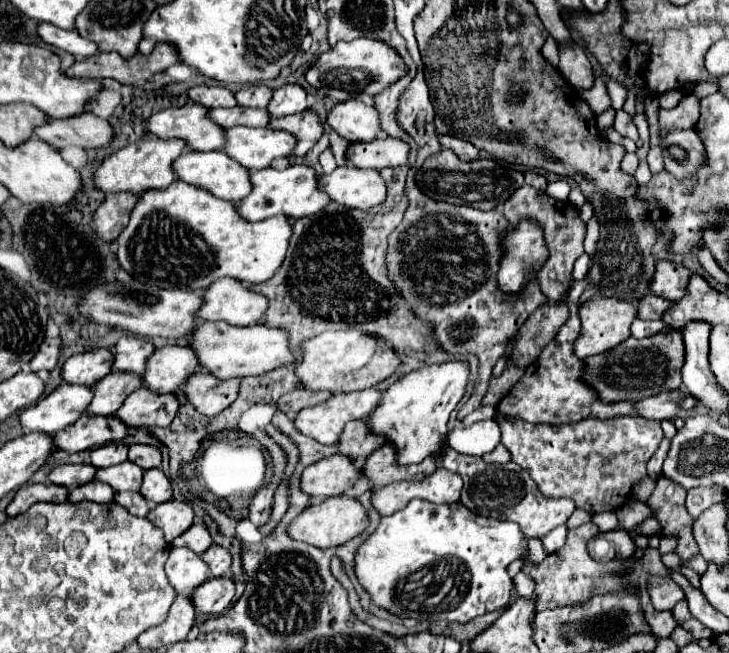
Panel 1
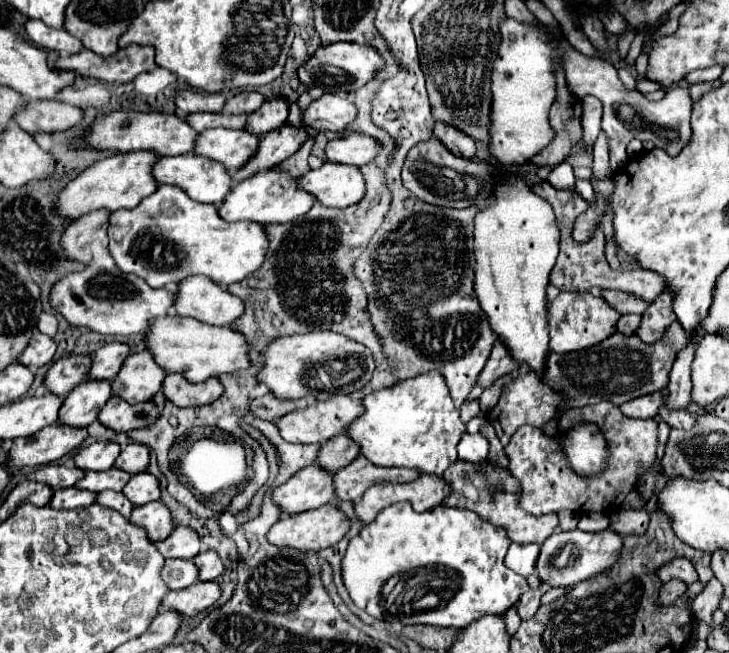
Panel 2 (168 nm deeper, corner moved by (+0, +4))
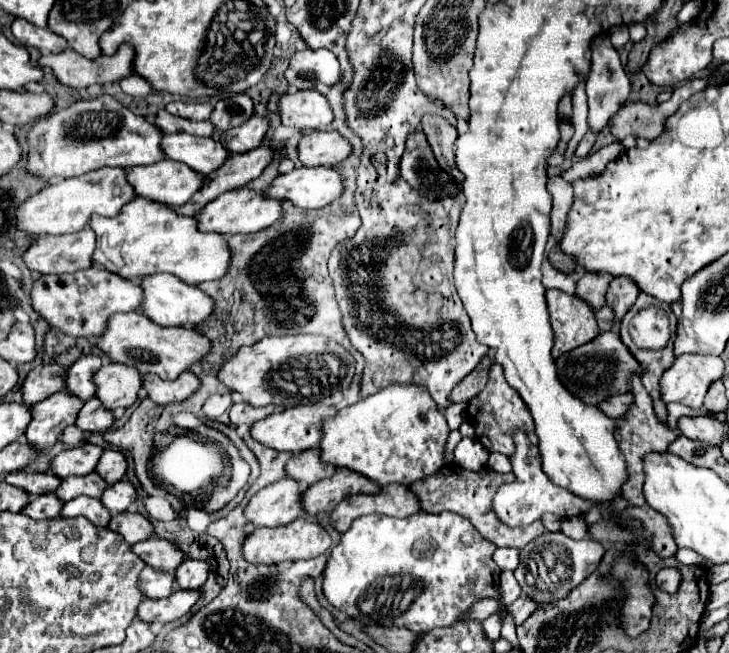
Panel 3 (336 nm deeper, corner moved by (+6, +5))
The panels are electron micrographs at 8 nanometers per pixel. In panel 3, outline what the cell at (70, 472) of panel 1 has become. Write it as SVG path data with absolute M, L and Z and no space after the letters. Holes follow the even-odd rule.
M17 471L5 477L5 481L9 485L15 485L23 491L27 491L31 497L43 495L43 493L53 493L57 489L57 485L61 483L59 477L55 477L53 473L25 473L25 471Z

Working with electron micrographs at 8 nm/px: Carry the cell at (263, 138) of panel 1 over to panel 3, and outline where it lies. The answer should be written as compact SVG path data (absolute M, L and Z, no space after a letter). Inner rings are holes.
M187 133L163 135L161 147L167 159L181 161L199 175L213 173L229 157L227 149L219 141L213 141L211 137L197 137Z

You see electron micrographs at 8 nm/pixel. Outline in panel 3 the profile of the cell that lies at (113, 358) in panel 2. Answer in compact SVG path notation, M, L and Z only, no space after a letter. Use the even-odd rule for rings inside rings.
M87 355L77 359L69 369L67 369L67 391L81 401L87 401L95 395L95 385L93 385L93 375L101 369L101 359L97 355Z

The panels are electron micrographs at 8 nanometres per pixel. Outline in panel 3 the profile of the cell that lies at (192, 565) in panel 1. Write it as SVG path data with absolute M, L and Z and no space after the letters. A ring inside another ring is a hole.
M145 567L139 575L139 591L143 591L147 599L169 597L175 591L173 583L175 583L173 573L163 573L153 567Z

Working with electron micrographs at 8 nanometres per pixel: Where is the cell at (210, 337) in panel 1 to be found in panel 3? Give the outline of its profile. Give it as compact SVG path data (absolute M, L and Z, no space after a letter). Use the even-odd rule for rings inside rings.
M113 313L107 319L107 329L97 337L95 343L113 363L135 367L141 375L155 373L161 379L177 379L189 365L199 363L209 353L211 343L193 327L161 327L149 321L143 313Z

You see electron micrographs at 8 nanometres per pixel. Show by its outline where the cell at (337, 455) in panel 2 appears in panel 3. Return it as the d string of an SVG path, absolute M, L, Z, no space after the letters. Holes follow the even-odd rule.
M309 449L295 453L291 461L285 465L285 477L295 479L301 487L309 487L325 477L331 477L335 473L335 467L323 465L319 461L319 449Z

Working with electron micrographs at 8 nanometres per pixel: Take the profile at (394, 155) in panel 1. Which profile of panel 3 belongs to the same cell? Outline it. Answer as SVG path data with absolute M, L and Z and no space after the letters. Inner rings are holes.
M311 131L299 141L299 161L305 167L331 167L347 159L351 145L337 131Z

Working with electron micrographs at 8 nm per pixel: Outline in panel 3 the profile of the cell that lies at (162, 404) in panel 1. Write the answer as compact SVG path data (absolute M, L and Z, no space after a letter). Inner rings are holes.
M89 399L85 401L85 405L81 407L75 427L79 427L81 431L107 431L111 429L115 417L111 415L111 411L107 411L99 401Z

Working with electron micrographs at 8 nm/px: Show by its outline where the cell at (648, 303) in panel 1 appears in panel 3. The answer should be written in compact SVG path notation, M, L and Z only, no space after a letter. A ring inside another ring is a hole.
M586 272L575 287L575 295L587 301L591 307L603 307L608 285L613 277L609 274L599 275Z

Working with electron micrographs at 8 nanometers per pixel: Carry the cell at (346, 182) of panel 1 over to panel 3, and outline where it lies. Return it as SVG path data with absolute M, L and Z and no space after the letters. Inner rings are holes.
M299 167L293 169L291 173L281 173L273 179L271 189L265 193L267 199L279 199L279 201L289 201L299 209L321 209L329 203L333 203L343 191L341 177L335 169L327 167Z

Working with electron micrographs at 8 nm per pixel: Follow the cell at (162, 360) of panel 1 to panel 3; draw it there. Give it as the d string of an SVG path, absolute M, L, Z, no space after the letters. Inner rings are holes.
M107 363L95 373L93 383L97 387L95 397L103 403L105 409L115 411L131 407L137 401L137 393L141 389L141 375L127 365Z

